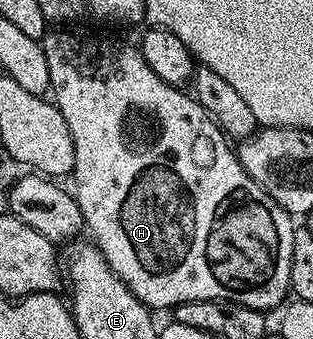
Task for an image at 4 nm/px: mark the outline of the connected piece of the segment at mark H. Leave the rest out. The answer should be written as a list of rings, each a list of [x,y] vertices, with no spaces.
[[[48,32],[41,42],[45,51],[45,59],[49,63],[49,79],[54,90],[54,104],[65,115],[65,123],[69,123],[69,133],[75,143],[75,201],[81,207],[81,215],[86,228],[91,229],[94,244],[99,246],[107,264],[122,278],[133,295],[141,299],[141,303],[152,311],[158,309],[174,310],[181,303],[194,301],[232,301],[245,307],[253,307],[264,311],[278,310],[288,300],[291,287],[291,264],[293,263],[293,235],[297,225],[293,223],[292,214],[278,205],[259,184],[245,171],[238,159],[236,150],[231,149],[228,138],[218,123],[200,106],[190,92],[165,83],[153,75],[153,67],[145,63],[143,54],[134,44],[126,45],[123,41],[110,41],[103,37],[98,41],[95,37],[82,37],[79,33]]]

